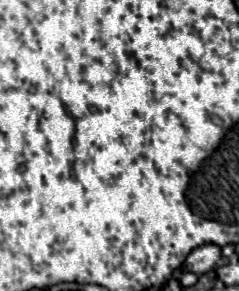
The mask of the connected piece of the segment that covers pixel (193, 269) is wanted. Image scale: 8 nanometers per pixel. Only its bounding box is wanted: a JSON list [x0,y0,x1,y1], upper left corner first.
[182,247,220,275]

